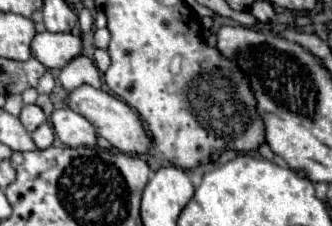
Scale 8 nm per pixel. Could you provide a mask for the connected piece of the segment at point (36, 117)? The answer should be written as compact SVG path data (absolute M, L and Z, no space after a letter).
M30 104L30 106L24 106L22 112L20 112L20 122L26 126L28 132L34 132L40 124L46 122L46 116L44 112L36 106L36 104Z

